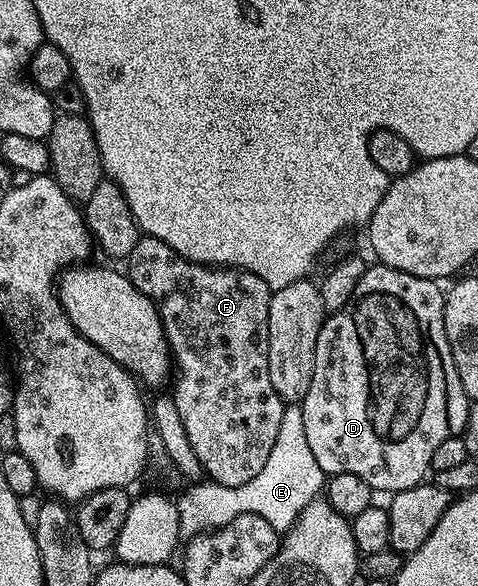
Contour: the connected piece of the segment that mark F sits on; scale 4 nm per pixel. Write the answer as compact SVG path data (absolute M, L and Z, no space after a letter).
M142 235L126 258L126 275L156 304L174 362L176 401L186 438L201 461L203 472L226 487L242 487L262 471L286 408L270 383L268 366L268 316L273 290L258 275L245 269L200 265L178 255L162 239Z

